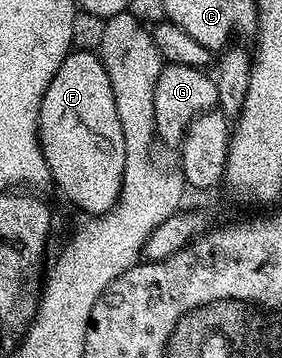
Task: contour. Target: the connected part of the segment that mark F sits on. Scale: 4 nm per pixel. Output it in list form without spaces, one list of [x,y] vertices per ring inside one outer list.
[[[73,50],[65,57],[42,97],[38,126],[40,148],[44,151],[54,187],[78,210],[85,211],[85,216],[91,217],[111,211],[122,189],[122,173],[126,169],[126,137],[122,137],[118,109],[114,109],[114,89],[110,89],[110,77],[106,77],[106,69],[99,54]]]

